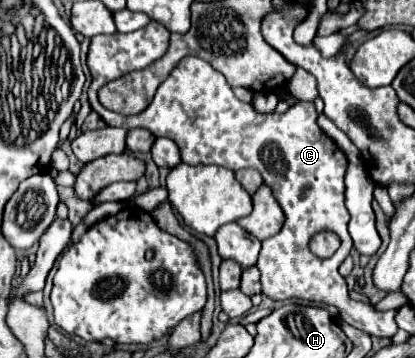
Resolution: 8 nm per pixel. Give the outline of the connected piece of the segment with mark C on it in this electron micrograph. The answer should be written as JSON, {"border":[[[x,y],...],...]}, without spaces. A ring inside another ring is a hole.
{"border":[[[150,22],[146,28],[132,34],[110,34],[94,36],[88,48],[88,68],[90,68],[90,88],[88,102],[92,110],[108,124],[116,128],[148,128],[154,136],[166,136],[174,140],[182,152],[182,162],[186,164],[216,164],[230,170],[256,168],[264,184],[268,184],[286,214],[282,230],[262,242],[258,256],[258,268],[262,272],[262,294],[270,300],[312,300],[320,304],[332,304],[340,308],[344,322],[370,336],[392,338],[398,330],[394,314],[396,310],[378,312],[372,304],[354,302],[348,296],[346,280],[340,276],[338,266],[352,250],[352,238],[348,234],[350,214],[344,206],[344,172],[346,156],[338,150],[334,140],[326,136],[316,124],[316,108],[312,102],[296,102],[288,112],[260,114],[252,104],[240,102],[226,78],[218,74],[206,60],[196,56],[186,56],[168,78],[158,86],[150,106],[134,116],[122,116],[118,112],[106,110],[98,102],[98,88],[110,80],[122,76],[122,72],[144,70],[146,64],[158,60],[169,46],[170,32],[160,22]],[[330,230],[340,238],[340,248],[330,258],[318,258],[310,252],[310,240],[322,232]]]}

